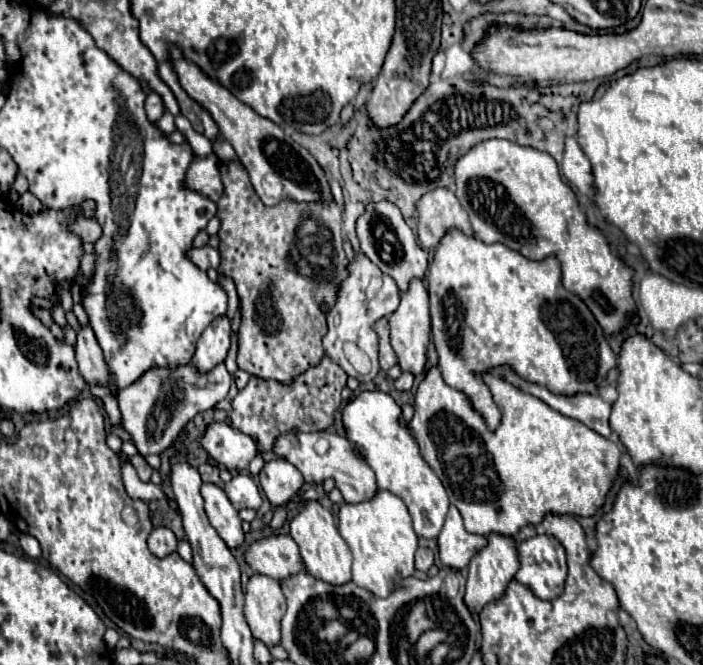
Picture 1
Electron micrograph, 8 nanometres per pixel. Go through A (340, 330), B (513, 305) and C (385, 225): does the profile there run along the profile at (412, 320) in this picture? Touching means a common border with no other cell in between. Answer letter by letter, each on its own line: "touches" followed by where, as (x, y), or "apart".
A: touches (397, 305)
B: touches (429, 303)
C: touches (409, 281)

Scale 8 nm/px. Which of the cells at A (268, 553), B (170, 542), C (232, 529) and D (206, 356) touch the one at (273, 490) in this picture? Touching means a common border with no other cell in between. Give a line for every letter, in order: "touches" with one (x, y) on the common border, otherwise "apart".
A: apart
B: apart
C: apart
D: apart

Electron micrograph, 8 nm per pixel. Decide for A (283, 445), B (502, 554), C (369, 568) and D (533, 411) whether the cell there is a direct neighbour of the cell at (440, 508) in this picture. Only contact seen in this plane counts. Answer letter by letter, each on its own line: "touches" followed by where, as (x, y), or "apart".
A: touches (363, 460)
B: apart
C: touches (405, 506)
D: touches (428, 464)

